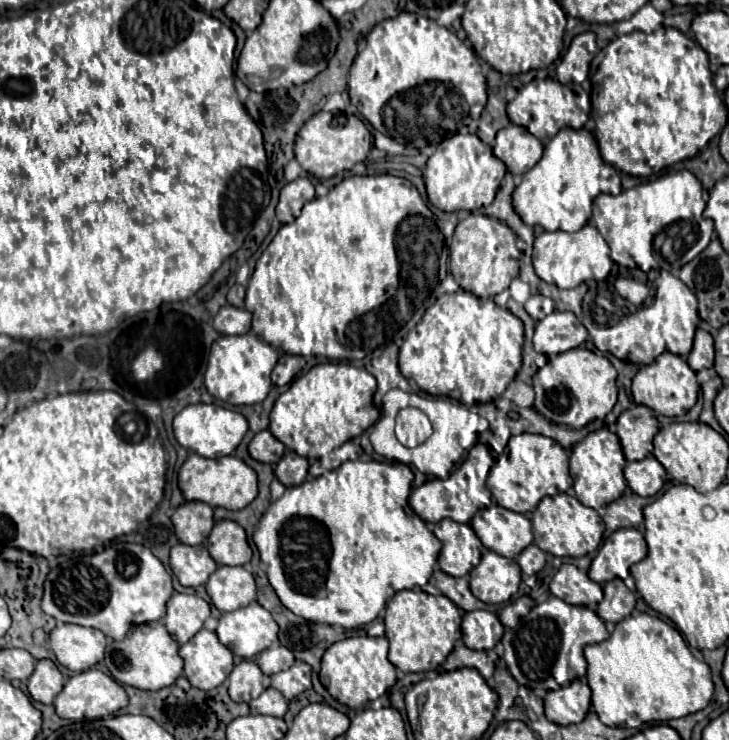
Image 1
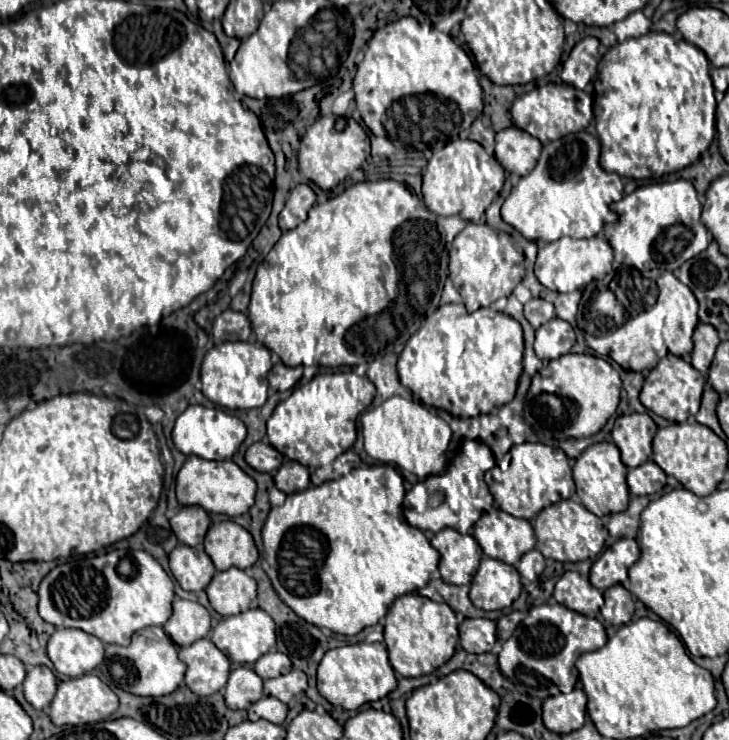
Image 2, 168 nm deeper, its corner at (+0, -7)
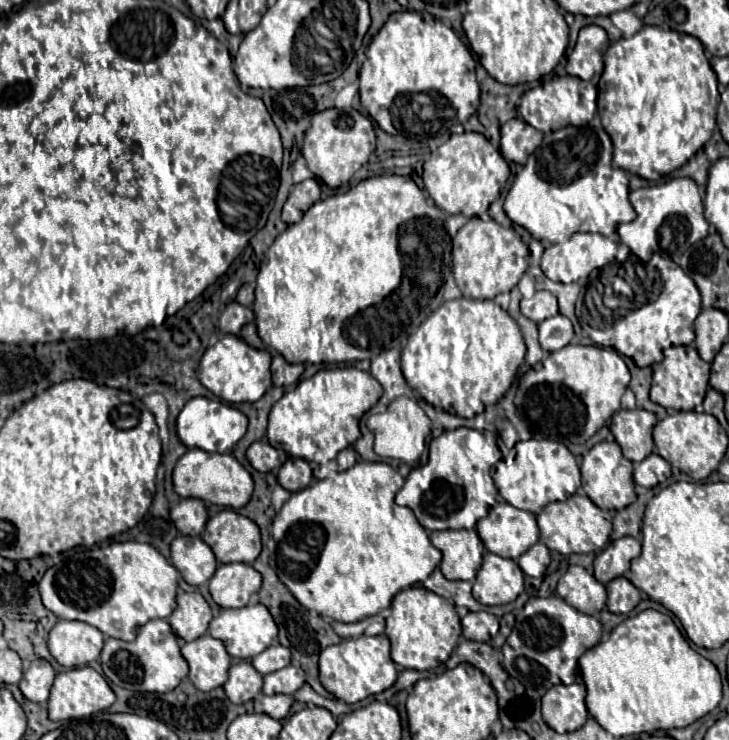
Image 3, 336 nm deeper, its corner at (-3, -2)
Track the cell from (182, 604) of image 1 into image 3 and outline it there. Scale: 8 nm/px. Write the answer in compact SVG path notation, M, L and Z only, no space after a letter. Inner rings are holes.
M179 592L177 594L177 608L167 618L173 632L183 638L185 642L191 642L203 634L207 634L209 622L211 622L211 608L207 600L199 592Z

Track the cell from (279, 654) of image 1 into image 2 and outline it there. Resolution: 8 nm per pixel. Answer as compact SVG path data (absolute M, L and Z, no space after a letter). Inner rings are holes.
M268 651L266 655L262 655L256 663L254 663L254 671L262 677L262 679L272 679L276 675L284 675L292 669L292 663L288 659L288 655L280 653L280 651Z

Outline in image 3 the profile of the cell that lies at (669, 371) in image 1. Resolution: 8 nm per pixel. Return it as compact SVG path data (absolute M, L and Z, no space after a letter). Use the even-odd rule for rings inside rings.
M693 344L667 348L663 362L653 366L651 400L669 410L695 410L705 398L705 392L709 386L709 370L711 370L711 364L699 358Z

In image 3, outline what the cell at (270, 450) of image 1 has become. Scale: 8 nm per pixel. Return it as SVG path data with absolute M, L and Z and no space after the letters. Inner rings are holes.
M259 440L247 448L247 460L259 472L273 472L273 468L279 468L287 460L287 456L273 448L269 442Z

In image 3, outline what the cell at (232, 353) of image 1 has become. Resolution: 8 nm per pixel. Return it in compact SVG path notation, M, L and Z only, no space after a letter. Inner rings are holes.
M225 334L217 340L215 346L207 348L199 362L199 380L215 396L227 402L255 402L271 386L271 354L265 350L251 348L243 338Z

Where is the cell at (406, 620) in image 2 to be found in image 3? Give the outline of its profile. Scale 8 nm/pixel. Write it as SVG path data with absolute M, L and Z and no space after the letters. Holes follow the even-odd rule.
M425 588L401 590L386 618L385 635L391 640L391 660L411 670L431 670L443 664L461 638L461 622L455 604Z

